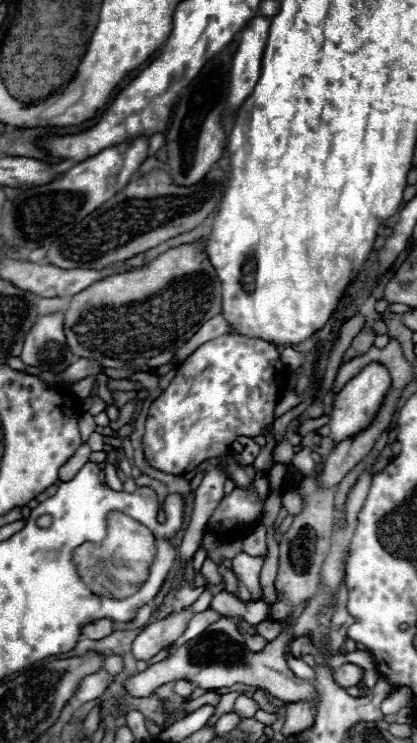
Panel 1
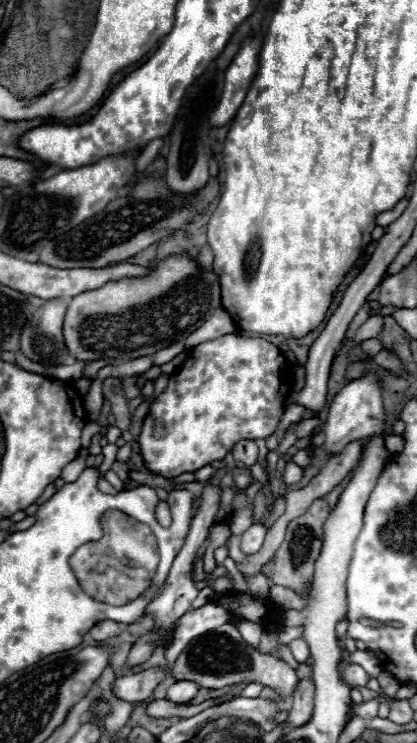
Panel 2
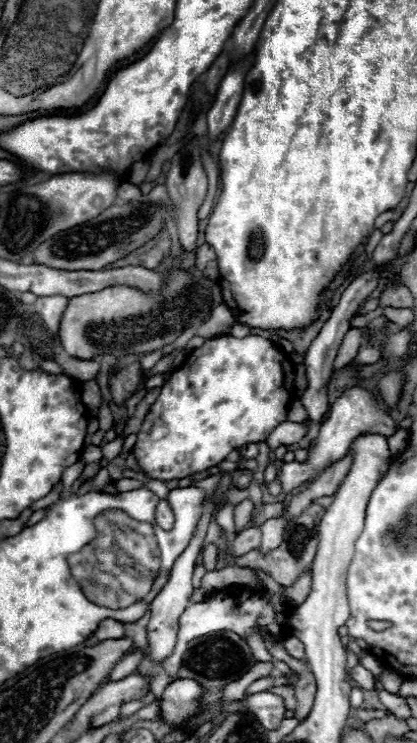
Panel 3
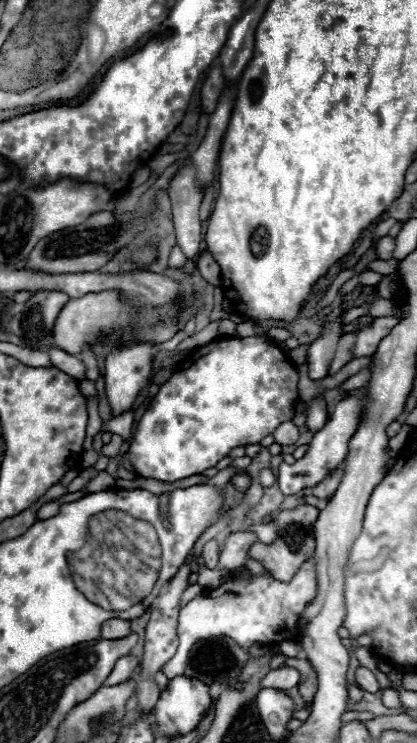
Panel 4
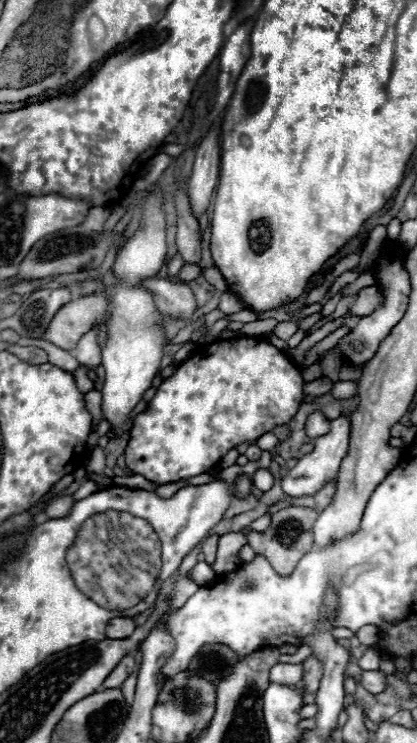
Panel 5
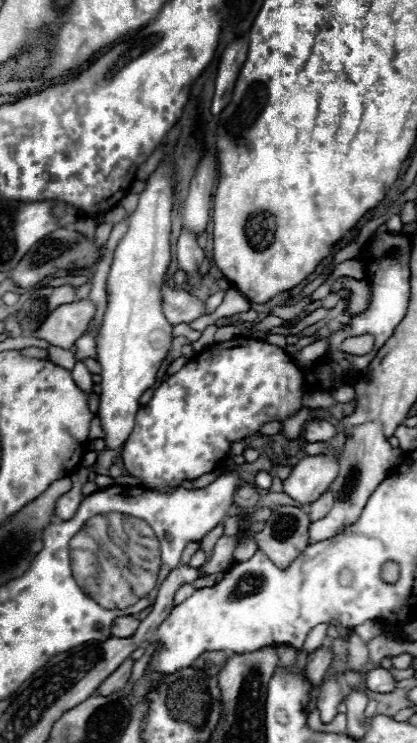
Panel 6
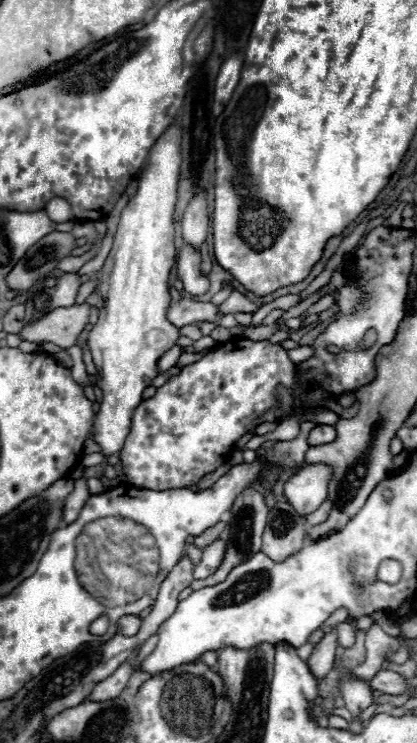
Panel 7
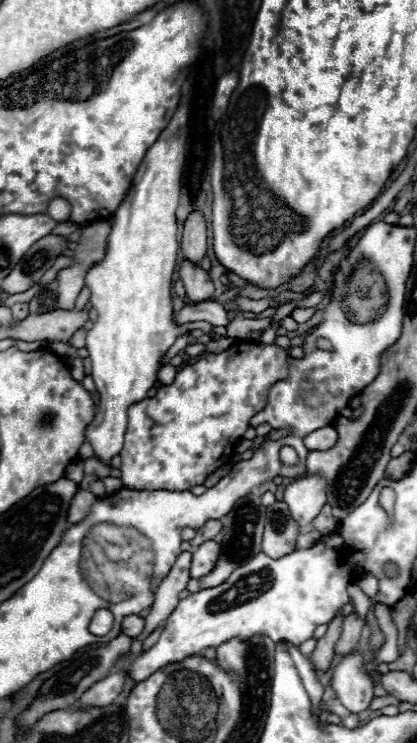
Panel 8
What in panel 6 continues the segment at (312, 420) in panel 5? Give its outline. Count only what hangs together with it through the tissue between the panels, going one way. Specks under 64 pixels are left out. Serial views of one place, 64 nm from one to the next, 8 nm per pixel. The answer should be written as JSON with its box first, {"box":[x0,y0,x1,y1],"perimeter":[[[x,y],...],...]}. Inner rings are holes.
{"box":[304,420,336,442],"perimeter":[[[314,420],[310,424],[306,424],[304,436],[308,442],[326,442],[330,438],[336,436],[336,426],[332,426],[330,422],[322,422],[322,420]]]}

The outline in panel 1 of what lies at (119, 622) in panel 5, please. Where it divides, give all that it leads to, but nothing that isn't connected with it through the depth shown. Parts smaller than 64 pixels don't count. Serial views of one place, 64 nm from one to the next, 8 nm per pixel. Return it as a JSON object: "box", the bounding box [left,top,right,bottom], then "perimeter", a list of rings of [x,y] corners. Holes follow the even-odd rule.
{"box":[82,618,116,640],"perimeter":[[[104,618],[104,620],[96,620],[96,622],[88,624],[88,626],[84,626],[82,628],[82,636],[90,638],[90,640],[100,640],[100,638],[110,636],[114,630],[116,630],[114,624],[108,618]]]}

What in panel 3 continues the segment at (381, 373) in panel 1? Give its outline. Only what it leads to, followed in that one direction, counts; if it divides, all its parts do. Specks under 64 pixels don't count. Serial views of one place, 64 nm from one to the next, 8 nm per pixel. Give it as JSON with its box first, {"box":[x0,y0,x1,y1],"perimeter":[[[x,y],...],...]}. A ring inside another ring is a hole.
{"box":[280,386,398,494],"perimeter":[[[352,386],[350,390],[346,390],[332,406],[330,406],[330,412],[326,416],[326,420],[322,422],[320,426],[320,432],[318,432],[318,438],[316,438],[316,444],[308,448],[308,458],[306,462],[290,462],[290,464],[282,464],[280,466],[280,484],[282,484],[282,494],[290,494],[294,488],[298,488],[300,484],[304,482],[312,482],[316,480],[322,470],[330,464],[334,464],[336,460],[342,460],[346,454],[348,454],[348,448],[352,444],[352,440],[364,432],[378,432],[378,434],[384,434],[384,436],[392,436],[396,434],[398,426],[396,422],[384,412],[378,408],[376,400],[372,398],[370,392],[366,392],[364,388],[360,386]]]}

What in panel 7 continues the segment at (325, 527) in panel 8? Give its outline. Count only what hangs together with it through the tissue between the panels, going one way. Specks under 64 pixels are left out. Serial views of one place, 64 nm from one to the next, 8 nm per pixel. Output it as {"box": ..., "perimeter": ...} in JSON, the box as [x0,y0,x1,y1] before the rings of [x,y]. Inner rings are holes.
{"box":[308,500,332,526],"perimeter":[[[326,500],[312,516],[308,516],[308,524],[312,524],[312,526],[316,526],[316,524],[322,524],[322,522],[326,522],[326,518],[328,518],[328,514],[330,514],[330,510],[332,510],[332,502],[330,500]]]}

